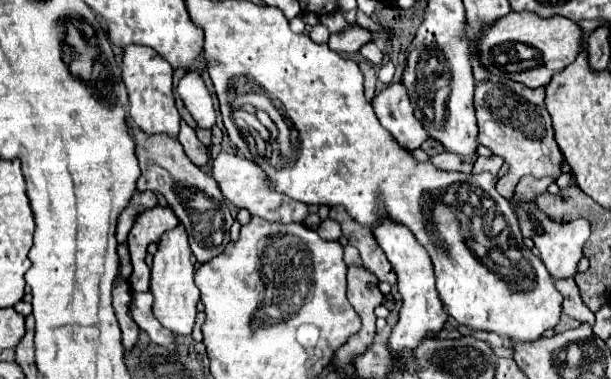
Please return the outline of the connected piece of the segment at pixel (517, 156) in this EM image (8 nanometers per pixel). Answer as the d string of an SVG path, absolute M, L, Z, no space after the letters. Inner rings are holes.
M488 80L488 82L478 82L476 84L476 94L474 94L474 108L476 108L476 118L478 118L478 142L486 148L490 148L496 156L504 158L504 162L510 166L508 174L498 180L496 190L508 198L512 190L516 188L518 180L524 174L542 178L542 176L552 176L558 180L562 174L562 152L554 140L554 130L550 122L550 114L546 112L544 106L536 106L512 90L508 90L504 84L498 80Z

